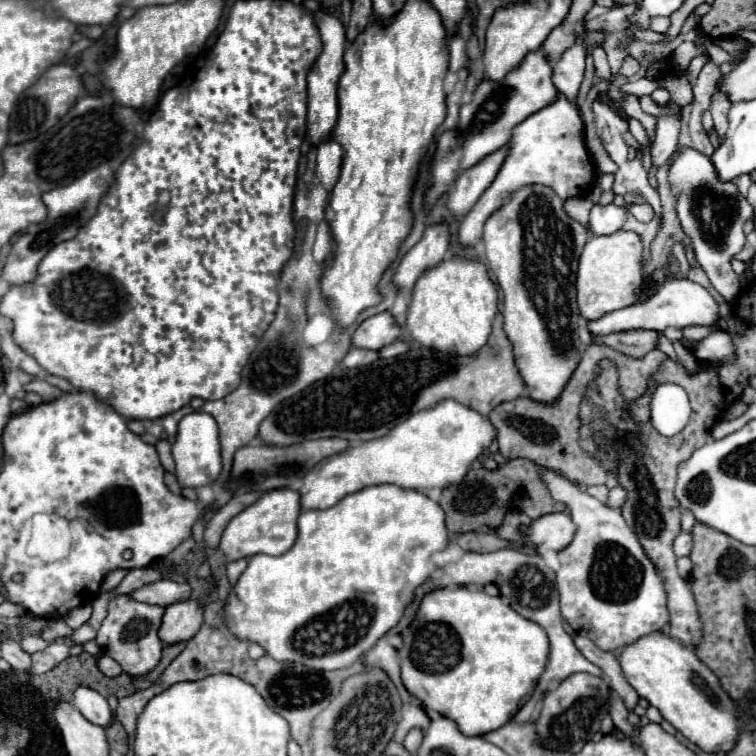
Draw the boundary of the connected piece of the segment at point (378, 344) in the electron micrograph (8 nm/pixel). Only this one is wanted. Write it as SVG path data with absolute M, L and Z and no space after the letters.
M381 312L359 324L353 334L353 348L381 350L383 346L395 342L401 334L403 330L395 324L393 316L389 312Z

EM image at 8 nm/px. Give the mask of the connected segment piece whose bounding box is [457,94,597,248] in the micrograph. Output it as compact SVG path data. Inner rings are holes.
M563 94L557 96L555 102L547 104L545 108L537 110L523 122L519 122L511 130L511 142L507 144L507 156L491 182L491 186L481 194L473 210L463 218L457 238L461 246L475 246L483 236L485 220L499 210L513 192L521 190L523 186L541 184L551 188L561 200L567 198L583 198L589 196L595 184L595 166L585 146L585 126L579 116L579 110L573 100L567 100Z

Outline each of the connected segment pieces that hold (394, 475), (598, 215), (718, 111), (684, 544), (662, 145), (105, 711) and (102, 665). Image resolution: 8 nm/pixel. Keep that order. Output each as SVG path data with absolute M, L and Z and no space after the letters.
M443 400L435 408L415 412L387 436L351 446L339 456L321 460L305 478L299 490L301 510L325 510L335 506L343 496L359 492L373 484L395 484L411 490L447 488L467 474L467 468L481 456L483 448L495 438L495 428L485 416L463 408L455 400Z
M595 204L589 214L589 232L593 236L607 236L607 234L621 230L623 222L625 222L625 208L623 206Z
M715 92L713 98L711 98L711 114L713 114L713 122L715 122L719 142L725 140L725 132L727 132L727 126L729 126L729 122L727 122L729 108L731 108L731 102L723 94Z
M681 532L677 538L675 538L675 556L677 558L683 558L683 556L689 556L691 554L691 534L687 532Z
M673 110L657 118L657 136L651 146L651 156L655 166L663 166L671 154L677 150L677 138L681 128L681 112Z
M81 686L75 690L73 704L91 724L97 724L101 728L111 726L111 708L99 692Z
M107 654L97 656L97 666L105 676L119 676L121 674L121 666L113 658L109 658Z

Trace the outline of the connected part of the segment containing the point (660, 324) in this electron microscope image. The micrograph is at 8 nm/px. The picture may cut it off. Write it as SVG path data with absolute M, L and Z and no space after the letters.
M667 278L665 284L663 284L663 288L655 296L651 296L647 302L643 302L643 304L631 304L627 308L609 312L607 316L591 320L587 324L587 328L589 328L591 334L607 336L607 334L625 332L625 330L637 330L637 328L663 332L667 326L675 326L675 328L711 326L717 320L719 320L719 316L717 316L717 302L713 300L713 296L701 284L695 284L695 282L687 280L687 278L683 278L683 280L671 280L671 278Z

